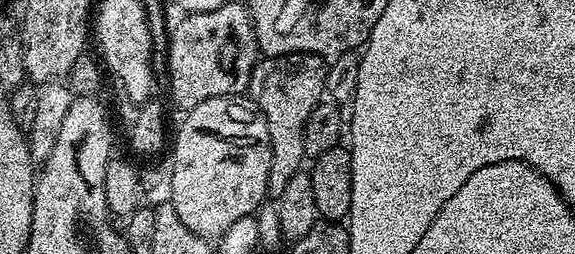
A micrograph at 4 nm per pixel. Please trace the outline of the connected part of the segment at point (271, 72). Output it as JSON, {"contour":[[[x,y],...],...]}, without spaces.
{"contour":[[[286,53],[280,57],[263,57],[256,61],[255,70],[251,76],[249,86],[250,100],[255,108],[260,109],[267,120],[269,135],[271,136],[271,174],[267,188],[272,198],[279,198],[281,191],[285,191],[285,185],[289,179],[293,179],[295,173],[304,168],[303,161],[307,157],[305,151],[305,123],[309,123],[309,115],[313,115],[313,107],[324,100],[327,87],[327,65],[324,58],[316,53]]]}

